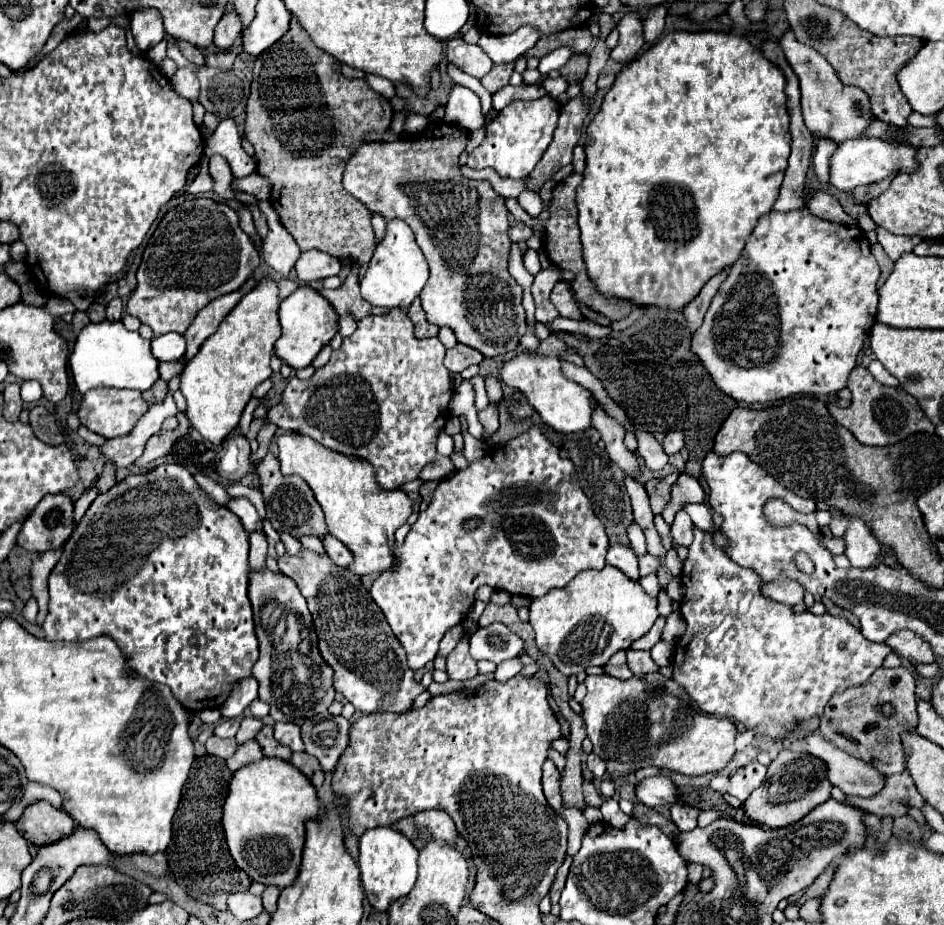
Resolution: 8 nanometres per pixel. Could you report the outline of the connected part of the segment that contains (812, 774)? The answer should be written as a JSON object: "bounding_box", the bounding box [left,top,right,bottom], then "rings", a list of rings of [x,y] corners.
{"bounding_box":[743,750,833,828],"rings":[[[783,750],[769,766],[767,778],[763,784],[749,796],[749,800],[743,804],[745,814],[749,820],[757,824],[767,824],[769,828],[783,828],[789,824],[799,822],[803,816],[807,816],[811,810],[815,810],[819,804],[831,798],[833,784],[827,780],[827,764],[809,752],[793,752]]]}

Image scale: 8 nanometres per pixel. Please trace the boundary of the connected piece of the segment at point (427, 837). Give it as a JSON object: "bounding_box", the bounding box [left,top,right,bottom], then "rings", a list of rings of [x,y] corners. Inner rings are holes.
{"bounding_box":[395,810,457,850],"rings":[[[427,810],[403,818],[395,824],[395,828],[403,832],[417,850],[421,850],[431,840],[443,840],[449,846],[453,846],[457,838],[457,828],[451,816],[447,816],[447,812],[443,810]]]}

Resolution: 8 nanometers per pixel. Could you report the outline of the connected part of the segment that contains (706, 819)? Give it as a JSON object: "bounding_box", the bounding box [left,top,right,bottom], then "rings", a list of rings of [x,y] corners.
{"bounding_box":[699,810,733,826],"rings":[[[703,810],[703,812],[699,814],[699,826],[707,826],[707,824],[711,824],[711,822],[717,820],[717,818],[733,818],[733,816],[723,814],[723,812],[717,812],[717,810]]]}

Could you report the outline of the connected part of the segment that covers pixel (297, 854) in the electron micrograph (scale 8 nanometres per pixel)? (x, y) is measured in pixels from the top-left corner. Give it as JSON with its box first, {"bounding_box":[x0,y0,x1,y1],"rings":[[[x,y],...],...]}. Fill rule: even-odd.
{"bounding_box":[223,758,321,888],"rings":[[[261,758],[235,772],[229,784],[223,808],[223,828],[229,852],[235,864],[245,870],[251,880],[265,886],[287,888],[299,876],[307,822],[319,816],[321,804],[307,776],[285,760]]]}

